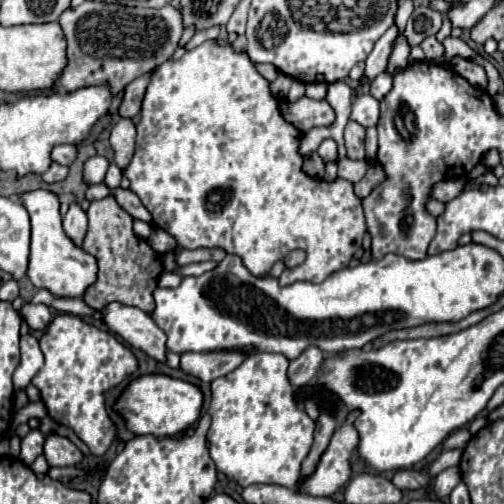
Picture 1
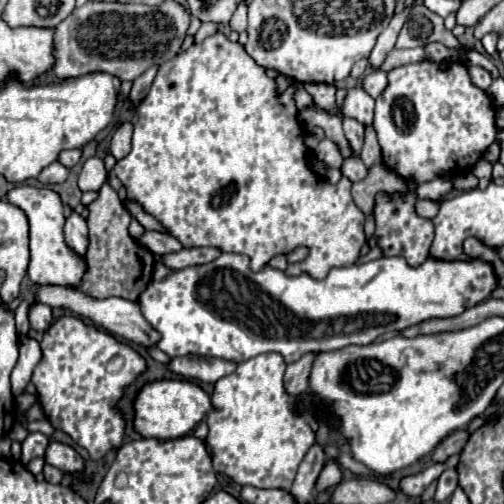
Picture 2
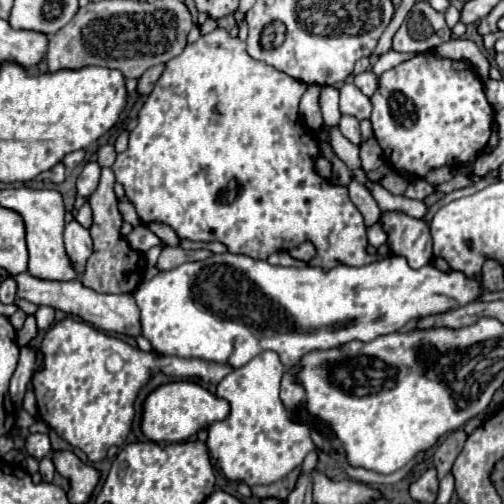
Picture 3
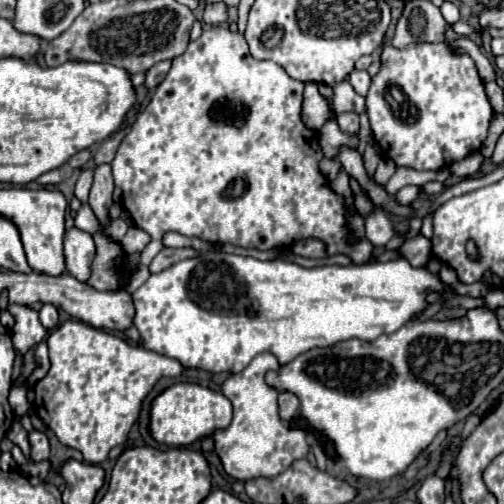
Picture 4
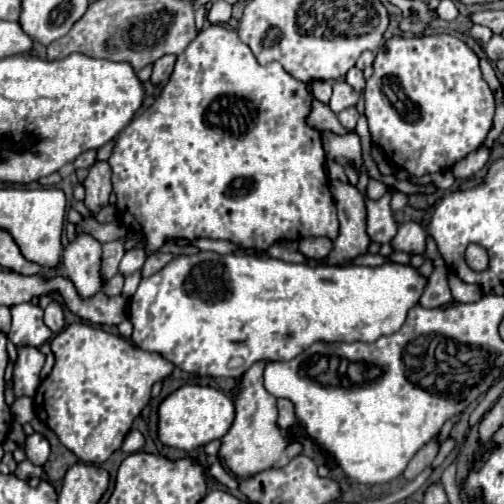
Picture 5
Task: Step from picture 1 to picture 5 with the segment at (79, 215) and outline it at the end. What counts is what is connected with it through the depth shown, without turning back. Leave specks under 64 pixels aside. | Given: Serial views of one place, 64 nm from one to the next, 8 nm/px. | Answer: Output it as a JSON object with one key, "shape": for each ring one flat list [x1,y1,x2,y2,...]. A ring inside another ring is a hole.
{"shape":[[84,232,76,234,76,238,68,242,68,246,64,248,62,266,66,268,68,278,74,282,82,298,94,296,98,290,102,290,100,256,102,256,100,242]]}

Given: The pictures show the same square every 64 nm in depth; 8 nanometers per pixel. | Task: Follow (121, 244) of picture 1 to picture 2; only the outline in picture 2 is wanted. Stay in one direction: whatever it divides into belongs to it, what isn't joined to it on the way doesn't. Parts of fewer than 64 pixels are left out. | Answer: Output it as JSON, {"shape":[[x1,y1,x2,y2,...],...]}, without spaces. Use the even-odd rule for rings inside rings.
{"shape":[[104,184,100,188,100,196,88,206,88,230,90,230,90,246,86,252,88,272,82,282,82,292,88,292,88,296,96,296,98,300,108,296,120,296,132,302,138,302,144,288,152,282,154,264,144,262,146,256,152,256,152,252,144,246,140,246,128,232,130,226,130,214,122,208,122,202,118,194]]}

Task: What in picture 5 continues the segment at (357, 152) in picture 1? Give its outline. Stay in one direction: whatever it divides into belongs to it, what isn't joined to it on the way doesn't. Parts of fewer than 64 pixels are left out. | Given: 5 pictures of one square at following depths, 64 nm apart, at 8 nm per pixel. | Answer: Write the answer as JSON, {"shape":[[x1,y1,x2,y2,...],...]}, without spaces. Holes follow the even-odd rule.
{"shape":[[346,108,346,110,342,110,342,112,338,114,338,120,340,120,340,124,342,124,346,130,356,130,358,118,360,118,360,114,358,114,356,108]]}

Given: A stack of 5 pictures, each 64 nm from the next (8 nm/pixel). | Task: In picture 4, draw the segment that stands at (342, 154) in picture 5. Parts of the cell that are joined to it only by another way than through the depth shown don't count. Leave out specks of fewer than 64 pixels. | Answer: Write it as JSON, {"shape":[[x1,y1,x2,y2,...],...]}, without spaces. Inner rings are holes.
{"shape":[[332,96,326,98,328,100,328,106,330,106,330,118,326,120,326,124,318,130,318,140,320,140,320,146,322,146,322,152,326,158,334,158,338,156,338,148,340,144,346,144,346,146,358,146,358,134,350,136,340,132,338,128,338,122,336,122,336,112,332,108]]}

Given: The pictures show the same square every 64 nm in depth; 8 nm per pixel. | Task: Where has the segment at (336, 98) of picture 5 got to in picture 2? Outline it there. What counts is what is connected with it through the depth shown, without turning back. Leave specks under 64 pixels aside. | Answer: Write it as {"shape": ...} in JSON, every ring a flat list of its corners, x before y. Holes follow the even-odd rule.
{"shape":[[350,88,344,100,344,116,370,126,374,116,374,98,368,96,362,88]]}

